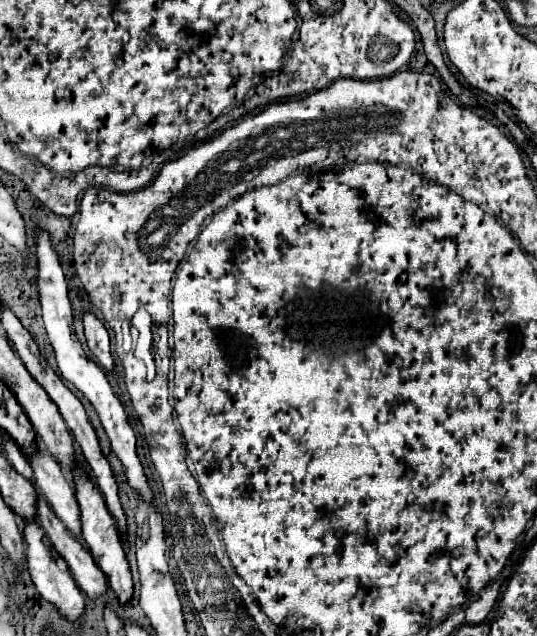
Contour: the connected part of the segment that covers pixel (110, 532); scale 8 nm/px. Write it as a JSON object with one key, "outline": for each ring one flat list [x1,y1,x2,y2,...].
{"outline":[[77,466,73,470,75,476,75,494,77,494,77,502,81,508,81,522,83,522,83,540,89,544,89,550,93,554,95,564,103,570,103,574,107,576,109,586,113,588,113,592,119,598,119,606,127,606,131,596,133,596,133,582,131,582,131,572,129,572,129,564,125,558,125,550,123,550,123,542,121,536,117,532,115,520,109,514,103,496,99,494,97,486,93,484,93,480,89,478,89,474,85,472,83,466]]}

